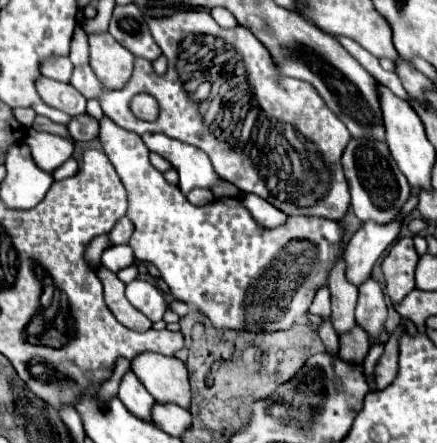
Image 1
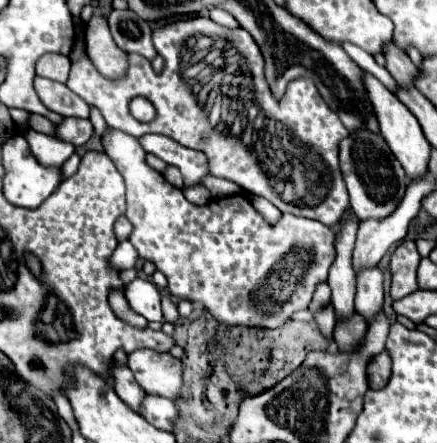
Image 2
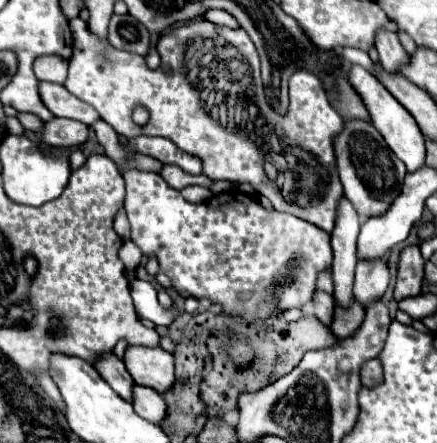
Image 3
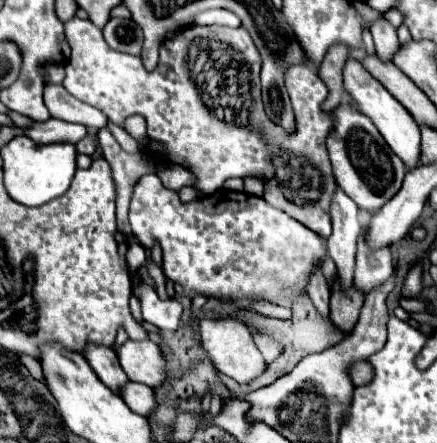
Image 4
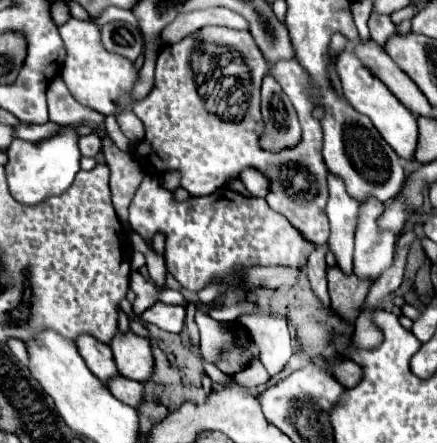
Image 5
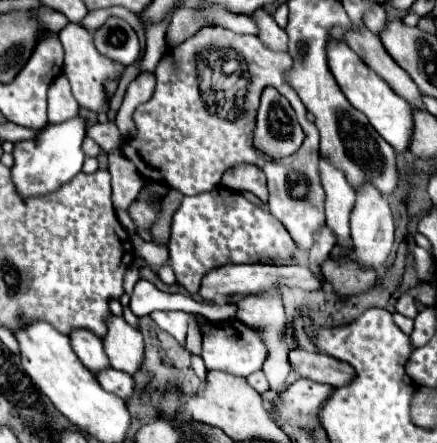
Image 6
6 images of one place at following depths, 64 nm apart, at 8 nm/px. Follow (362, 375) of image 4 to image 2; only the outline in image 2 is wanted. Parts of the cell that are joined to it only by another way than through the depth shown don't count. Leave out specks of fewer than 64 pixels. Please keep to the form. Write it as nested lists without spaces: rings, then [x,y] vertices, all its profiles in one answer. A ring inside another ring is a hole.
[[[384,350],[384,352],[380,352],[368,364],[368,382],[370,382],[370,388],[374,388],[374,390],[384,388],[384,384],[388,384],[386,380],[390,380],[390,374],[392,374],[392,362],[390,362],[390,356],[388,356],[388,350]]]

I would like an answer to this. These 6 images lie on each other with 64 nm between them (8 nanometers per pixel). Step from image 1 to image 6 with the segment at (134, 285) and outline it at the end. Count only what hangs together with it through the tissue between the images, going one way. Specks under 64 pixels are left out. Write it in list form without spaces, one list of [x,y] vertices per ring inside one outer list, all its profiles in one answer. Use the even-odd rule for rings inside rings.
[[[156,310],[150,314],[152,320],[166,330],[168,334],[172,334],[182,346],[186,340],[186,332],[188,332],[188,314],[186,312],[168,312],[168,310]]]

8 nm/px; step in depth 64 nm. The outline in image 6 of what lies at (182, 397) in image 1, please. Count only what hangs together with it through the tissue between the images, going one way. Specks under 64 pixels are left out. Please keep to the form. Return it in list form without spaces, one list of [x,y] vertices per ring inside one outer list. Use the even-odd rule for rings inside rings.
[[[112,316],[108,320],[108,334],[104,336],[104,350],[112,368],[134,376],[144,362],[144,338],[140,330],[128,326],[124,318]]]

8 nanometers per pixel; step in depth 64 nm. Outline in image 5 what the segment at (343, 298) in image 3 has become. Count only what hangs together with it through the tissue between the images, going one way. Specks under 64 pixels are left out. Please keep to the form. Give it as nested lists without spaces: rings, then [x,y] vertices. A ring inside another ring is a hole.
[[[328,174],[328,188],[330,188],[330,198],[326,214],[330,220],[330,238],[326,246],[336,256],[338,268],[342,272],[352,272],[354,234],[356,234],[360,204],[352,196],[348,196],[344,182],[336,174]]]

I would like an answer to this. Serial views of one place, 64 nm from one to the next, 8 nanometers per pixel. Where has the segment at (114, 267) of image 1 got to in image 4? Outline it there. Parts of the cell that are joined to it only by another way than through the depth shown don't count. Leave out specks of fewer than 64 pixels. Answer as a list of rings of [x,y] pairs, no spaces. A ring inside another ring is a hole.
[[[130,244],[126,250],[126,262],[132,274],[144,264],[144,260],[146,260],[146,250],[140,244]]]

